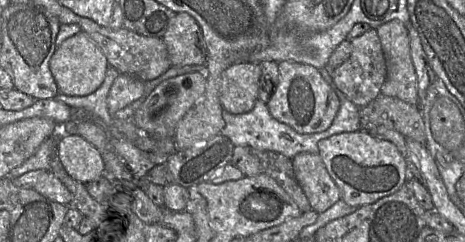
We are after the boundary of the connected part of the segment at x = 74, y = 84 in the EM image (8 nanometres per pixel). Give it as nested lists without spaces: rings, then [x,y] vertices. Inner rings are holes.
[[[83,31],[58,46],[50,60],[50,70],[59,92],[70,96],[85,96],[96,91],[103,83],[108,67],[107,58],[100,47]]]

